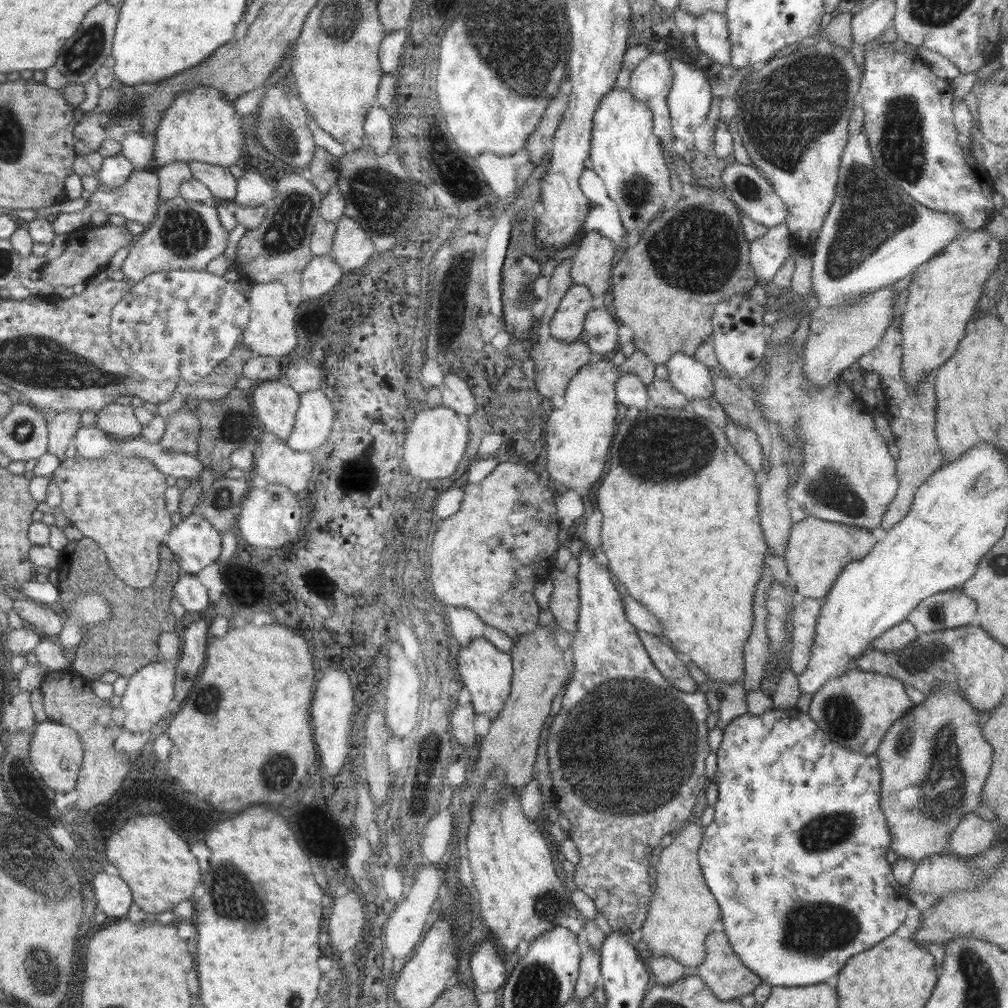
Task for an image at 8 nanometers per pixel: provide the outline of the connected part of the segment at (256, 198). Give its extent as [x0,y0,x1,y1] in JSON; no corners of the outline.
[231,172,276,207]

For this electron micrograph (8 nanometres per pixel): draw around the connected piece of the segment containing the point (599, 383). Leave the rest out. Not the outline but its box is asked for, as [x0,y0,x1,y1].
[545,357,620,497]

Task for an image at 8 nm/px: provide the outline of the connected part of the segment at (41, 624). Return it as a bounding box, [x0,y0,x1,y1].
[13,600,63,635]

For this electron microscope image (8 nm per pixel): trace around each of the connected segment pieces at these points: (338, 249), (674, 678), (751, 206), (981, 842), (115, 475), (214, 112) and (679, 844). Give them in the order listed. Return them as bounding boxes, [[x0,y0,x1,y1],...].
[[330,217,374,268],[637,631,698,692],[721,161,788,228],[948,812,994,857],[51,454,173,588],[147,85,246,170],[640,819,720,967]]

